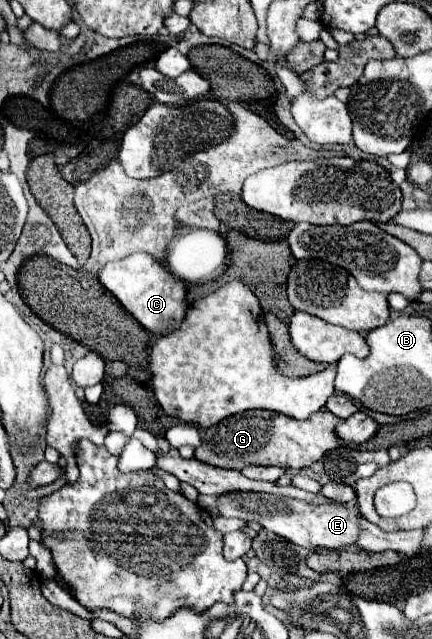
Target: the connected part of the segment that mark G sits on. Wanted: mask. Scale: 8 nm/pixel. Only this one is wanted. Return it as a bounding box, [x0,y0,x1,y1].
[196,409,342,471]

